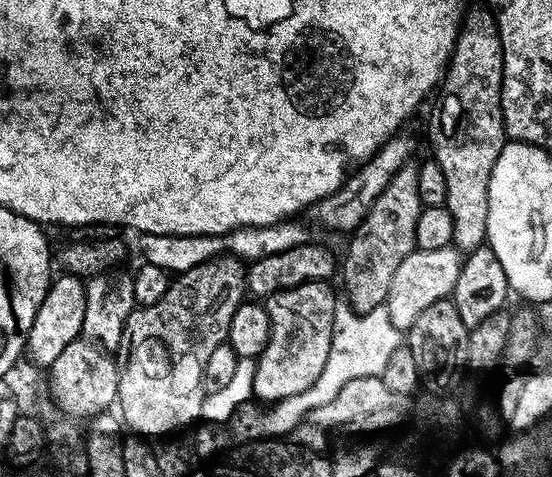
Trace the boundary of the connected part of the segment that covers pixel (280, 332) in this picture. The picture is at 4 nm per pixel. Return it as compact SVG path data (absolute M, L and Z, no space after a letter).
M310 281L285 291L279 291L267 296L263 300L264 308L270 317L270 337L266 349L255 360L253 370L252 390L259 394L268 405L273 405L280 400L300 394L310 389L321 376L322 369L326 366L326 359L330 354L332 326L335 323L335 305L338 295L332 292L333 284L328 281Z

